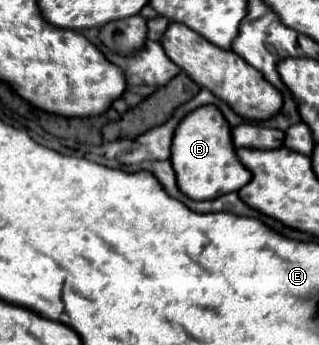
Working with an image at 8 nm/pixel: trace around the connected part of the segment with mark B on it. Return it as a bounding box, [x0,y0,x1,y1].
[171,106,251,200]

